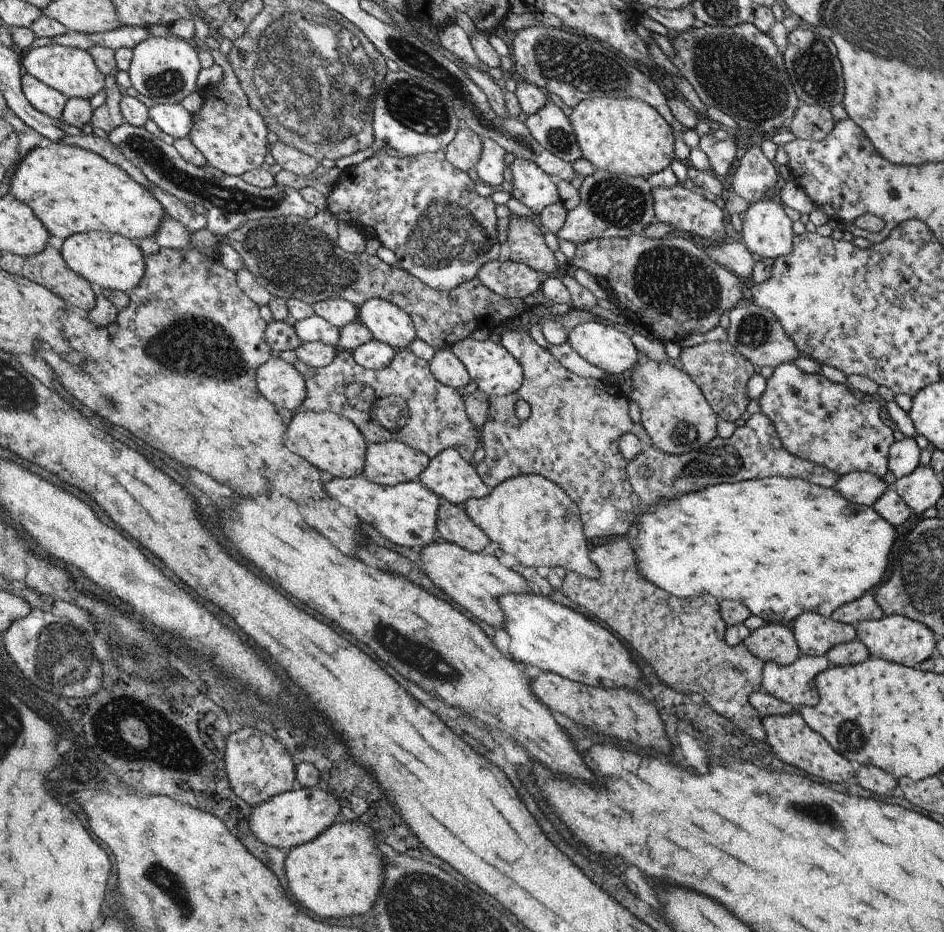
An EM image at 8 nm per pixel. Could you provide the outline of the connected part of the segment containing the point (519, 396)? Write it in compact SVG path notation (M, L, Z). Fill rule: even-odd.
M503 327L500 330L500 344L506 348L506 350L520 363L520 366L523 370L523 383L522 386L514 391L512 394L506 396L492 396L489 397L489 413L487 414L487 421L484 423L480 433L480 444L482 444L483 449L485 450L485 457L482 459L481 463L474 465L476 472L479 474L479 477L482 479L482 482L485 482L490 489L493 489L495 486L498 486L501 482L508 480L509 478L517 477L518 475L523 474L539 474L552 482L555 482L574 502L577 502L579 506L581 521L583 522L583 531L587 536L588 540L591 538L608 538L608 536L620 536L620 534L630 534L632 529L633 521L636 518L634 514L634 504L630 500L632 496L633 488L631 487L630 481L627 477L627 460L622 456L621 450L618 448L618 439L626 433L634 433L638 438L643 439L647 446L651 446L651 438L648 436L645 428L641 424L634 423L632 418L628 415L628 405L629 398L626 394L623 394L619 390L608 388L604 381L590 378L590 377L581 377L577 374L566 370L556 357L548 350L543 347L540 347L532 337L530 333L526 331L518 331L518 329L511 329ZM518 400L524 400L528 402L531 408L531 414L527 420L520 420L516 417L514 413L514 404Z

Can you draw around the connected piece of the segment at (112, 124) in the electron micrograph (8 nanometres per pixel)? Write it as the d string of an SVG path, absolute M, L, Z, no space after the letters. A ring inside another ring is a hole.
M113 74L104 77L104 86L106 100L100 107L93 110L90 123L109 133L125 122L119 105L124 92L119 88L116 76Z

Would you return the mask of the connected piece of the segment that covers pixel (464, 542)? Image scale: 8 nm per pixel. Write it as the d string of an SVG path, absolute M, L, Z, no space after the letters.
M444 502L439 506L437 518L439 536L463 549L481 553L491 540L465 511L463 504Z

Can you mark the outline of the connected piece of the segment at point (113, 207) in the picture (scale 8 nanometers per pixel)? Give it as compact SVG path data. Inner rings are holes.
M58 142L33 149L23 159L19 170L14 171L9 190L15 199L34 210L37 217L50 230L51 235L63 239L90 231L119 234L135 241L154 238L168 214L158 198L134 181L123 168L110 163L94 151Z

